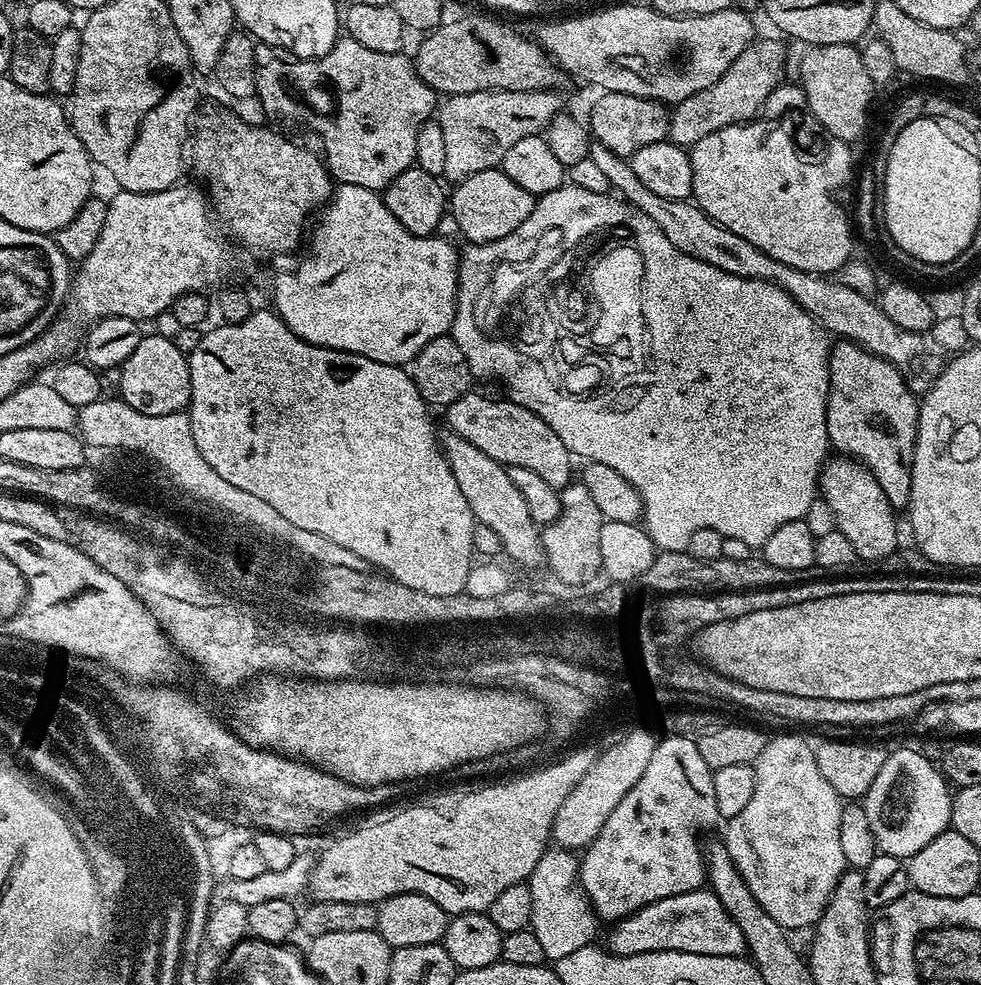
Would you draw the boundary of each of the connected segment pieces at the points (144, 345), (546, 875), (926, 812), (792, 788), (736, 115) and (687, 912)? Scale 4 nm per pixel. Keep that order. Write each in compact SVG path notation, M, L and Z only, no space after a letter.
M145 335L138 342L134 354L120 365L119 399L142 414L174 414L187 409L192 398L190 366L185 352L178 350L175 339Z
M556 848L546 850L538 858L538 866L528 875L527 886L532 899L531 930L534 938L542 946L545 961L555 962L582 950L593 943L596 936L598 917L592 910L592 904L580 888L580 862L577 853L572 850Z
M912 748L889 751L882 770L878 770L878 778L870 782L870 790L862 797L876 847L883 855L907 858L918 854L926 842L934 842L949 827L953 793L943 771L932 763L917 749L916 752Z
M773 735L769 739L768 745L762 750L760 757L756 759L754 767L756 769L754 794L750 797L750 803L739 814L734 814L732 820L727 821L725 828L728 829L722 836L722 843L726 846L730 858L734 860L734 866L738 868L738 874L746 882L750 894L754 894L754 898L758 898L758 906L762 906L762 910L766 910L766 914L770 914L770 918L774 918L774 922L778 922L785 930L793 930L792 928L811 929L820 921L821 914L830 902L830 894L834 894L834 886L838 886L840 876L846 870L842 858L840 835L838 834L838 829L842 823L842 810L844 809L842 798L834 790L834 786L830 786L830 782L826 782L826 778L822 778L822 770L818 770L815 747L811 743L808 745L800 736L775 737Z
M756 38L743 54L718 78L714 86L686 98L671 109L668 118L668 139L674 144L691 146L706 134L731 124L745 123L763 109L768 96L781 83L784 72L784 48L776 40Z
M707 887L696 888L662 902L650 902L634 914L615 921L608 932L607 951L616 956L646 954L674 950L682 954L710 954L718 958L744 956L748 951L746 938L738 930L738 922L726 914L722 902Z

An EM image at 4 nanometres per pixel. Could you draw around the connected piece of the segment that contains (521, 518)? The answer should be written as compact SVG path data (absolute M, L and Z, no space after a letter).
M451 430L441 431L438 439L454 474L454 482L458 482L458 490L462 490L466 506L470 506L473 521L482 527L489 527L497 535L504 556L506 554L528 568L541 567L544 564L544 547L540 545L541 529L530 518L526 498L522 498L518 486L510 482L508 468L490 458L490 454L482 454L478 446L471 445Z

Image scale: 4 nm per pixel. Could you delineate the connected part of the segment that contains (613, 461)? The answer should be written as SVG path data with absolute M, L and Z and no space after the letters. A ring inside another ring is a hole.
M565 182L537 199L530 218L526 218L526 222L522 222L522 226L518 226L514 234L506 234L506 238L498 238L489 244L468 244L460 257L456 317L452 323L451 335L459 339L460 349L462 354L466 354L466 362L473 377L501 380L505 390L508 391L505 392L507 399L526 406L526 410L534 410L534 414L538 414L538 418L542 418L542 422L546 422L546 426L550 426L550 430L554 430L558 438L562 438L562 446L566 446L566 450L572 453L573 457L580 459L581 456L581 461L602 462L606 466L611 466L612 469L618 470L618 474L622 474L622 478L626 478L626 482L634 486L634 490L638 490L640 501L644 504L642 526L650 534L659 551L685 551L690 542L690 534L694 534L694 530L716 530L724 538L738 538L738 542L746 542L746 546L754 550L763 549L766 538L770 538L770 534L774 534L778 526L786 526L786 522L803 520L810 506L818 498L820 473L830 456L826 430L829 333L816 323L816 319L808 311L798 306L794 297L786 294L786 290L782 290L771 280L755 280L742 278L738 274L726 274L726 270L718 270L718 266L702 262L690 254L682 254L682 250L678 250L678 246L674 246L674 242L670 242L670 238L666 238L666 234L662 234L662 230L658 230L658 225L650 218L646 218L646 214L632 207L627 200L604 192L595 192L592 188ZM620 227L628 228L629 234L636 240L628 240L625 244L612 240L608 244L608 252L603 252L600 248L588 248L584 252L584 260L580 256L564 256L575 244L582 243L599 228ZM553 262L552 281L557 289L565 288L564 305L560 308L560 316L556 310L550 310L547 314L522 314L525 305L520 302L510 306L510 310L504 310L508 296L519 297L525 291L524 280L532 280L532 276L536 276L536 272L540 272L544 264ZM584 264L588 267L588 276L583 276ZM648 292L664 303L664 317L652 316L651 310L648 309ZM515 316L518 317L518 326L522 328L518 334L512 335L511 339L515 341L513 343L509 337ZM538 318L545 318L540 322L540 326L526 326L528 322L538 322ZM658 356L682 356L684 364L688 364L684 370L686 378L672 380L656 378ZM547 368L560 372L561 389L552 385L552 376L547 372ZM649 370L654 370L654 374L650 374L648 380L660 380L656 388L634 390L632 400L630 398L626 400L624 392L611 394L615 388L625 382L634 382L637 376L645 375Z

